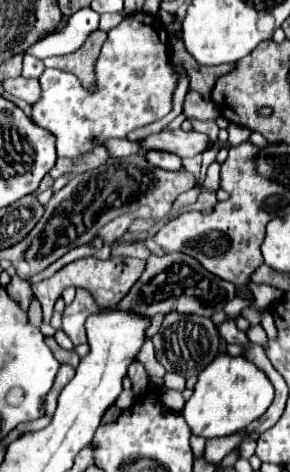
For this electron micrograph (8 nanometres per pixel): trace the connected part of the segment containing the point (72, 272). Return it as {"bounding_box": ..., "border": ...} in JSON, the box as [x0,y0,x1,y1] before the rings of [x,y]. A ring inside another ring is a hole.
{"bounding_box":[31,257,145,321],"border":[[[83,257],[83,259],[77,259],[77,261],[69,263],[69,265],[65,265],[63,269],[59,269],[53,277],[31,285],[31,289],[33,289],[33,295],[39,299],[39,303],[43,307],[43,317],[49,321],[53,305],[61,297],[65,287],[73,285],[73,287],[89,289],[93,293],[93,297],[95,297],[99,307],[111,307],[111,305],[119,303],[127,295],[127,291],[133,287],[133,283],[141,277],[143,269],[145,269],[145,261],[143,259],[111,257],[111,259],[103,261],[103,259],[97,259],[97,257]]]}

